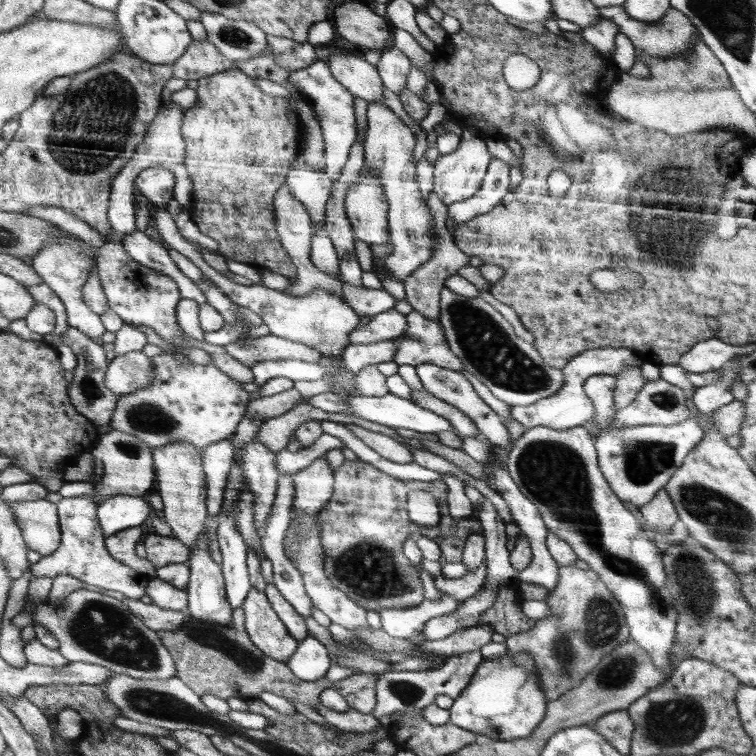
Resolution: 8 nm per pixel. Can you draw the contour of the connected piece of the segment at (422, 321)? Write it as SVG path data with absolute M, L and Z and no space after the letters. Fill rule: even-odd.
M417 310L405 317L406 332L395 338L397 349L393 360L396 363L418 366L431 362L442 368L463 372L463 362L450 350L440 320L428 320Z

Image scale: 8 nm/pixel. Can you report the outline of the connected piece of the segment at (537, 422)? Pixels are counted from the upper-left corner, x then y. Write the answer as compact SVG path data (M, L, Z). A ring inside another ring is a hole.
M602 347L592 351L581 352L580 355L573 356L561 368L563 374L562 388L554 395L534 402L534 404L510 405L510 412L514 414L514 420L520 422L525 429L532 429L544 426L552 429L570 429L578 426L586 426L594 417L594 405L592 400L586 396L583 389L584 381L592 375L599 375L603 372L618 372L631 366L641 366L645 359L629 348Z

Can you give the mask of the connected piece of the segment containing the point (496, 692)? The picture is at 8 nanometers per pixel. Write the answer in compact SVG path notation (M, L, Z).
M507 653L483 660L469 680L466 689L450 706L450 722L470 729L483 740L506 741L526 738L544 722L548 698L541 688L537 666L532 655Z

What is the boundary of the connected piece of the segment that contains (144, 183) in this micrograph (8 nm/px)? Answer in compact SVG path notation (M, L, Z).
M166 165L150 167L137 178L137 188L157 208L166 208L178 198L177 174Z

